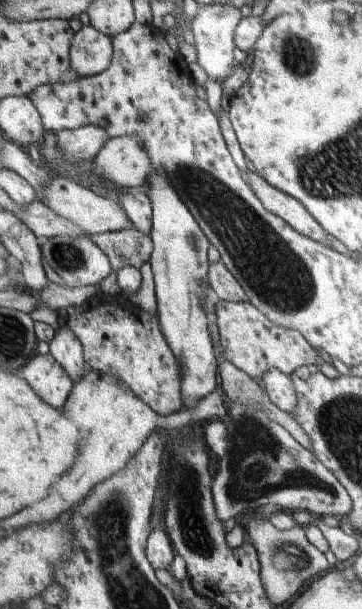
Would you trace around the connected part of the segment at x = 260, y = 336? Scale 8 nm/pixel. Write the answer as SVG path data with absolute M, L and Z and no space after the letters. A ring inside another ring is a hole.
M218 300L219 328L226 357L251 378L262 379L273 369L292 375L305 365L318 365L322 358L306 336L291 327L282 327L263 314L251 301Z

